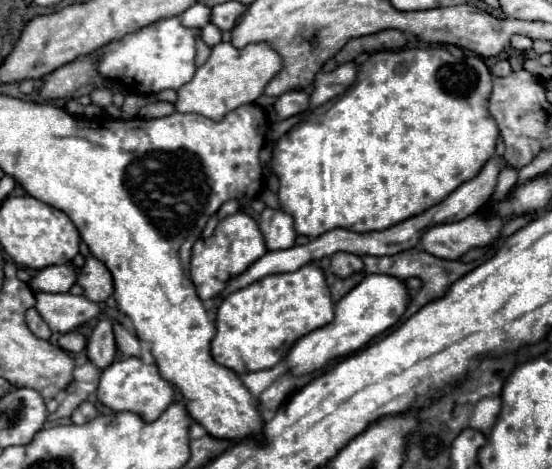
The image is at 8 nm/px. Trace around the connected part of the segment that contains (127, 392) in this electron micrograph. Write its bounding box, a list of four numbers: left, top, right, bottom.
[98,357,174,423]

